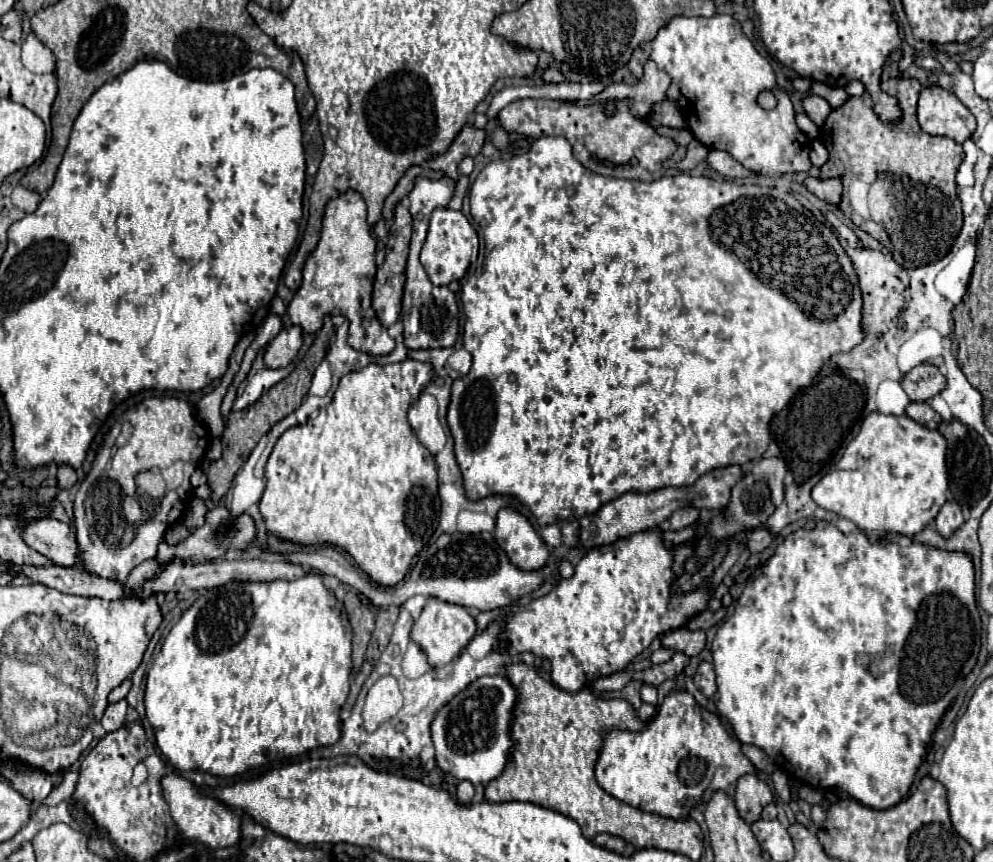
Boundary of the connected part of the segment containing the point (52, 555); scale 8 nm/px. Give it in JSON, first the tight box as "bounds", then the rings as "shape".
{"bounds":[23,517,81,567],"shape":[[[53,517],[39,519],[27,525],[23,539],[31,549],[49,557],[57,565],[63,567],[81,565],[81,557],[79,557],[81,553],[77,547],[75,531]]]}

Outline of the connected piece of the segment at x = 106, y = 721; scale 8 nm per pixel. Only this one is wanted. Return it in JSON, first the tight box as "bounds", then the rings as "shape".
{"bounds":[101,699,127,731],"shape":[[[121,699],[113,705],[109,705],[103,713],[103,719],[101,719],[101,725],[105,731],[117,731],[121,725],[123,725],[123,719],[125,719],[125,713],[127,713],[127,701]]]}

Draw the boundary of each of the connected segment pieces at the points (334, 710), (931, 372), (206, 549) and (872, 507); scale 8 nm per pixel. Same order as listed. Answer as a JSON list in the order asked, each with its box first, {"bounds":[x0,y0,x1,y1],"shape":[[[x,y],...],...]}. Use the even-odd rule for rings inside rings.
[{"bounds":[145,571,351,777],"shape":[[[315,571],[295,579],[295,581],[231,581],[227,585],[209,589],[205,595],[197,597],[197,601],[181,615],[181,619],[173,625],[169,635],[163,641],[161,653],[153,661],[153,667],[147,675],[147,689],[145,689],[145,709],[147,719],[155,731],[155,739],[167,761],[181,771],[187,769],[201,769],[209,771],[219,777],[239,775],[251,767],[265,765],[275,759],[295,757],[299,753],[323,746],[330,746],[341,737],[341,721],[339,721],[339,705],[345,703],[349,695],[349,677],[351,677],[351,625],[347,615],[343,617],[343,605],[329,593],[323,585],[323,577]]]},{"bounds":[901,363,945,401],"shape":[[[921,363],[903,375],[901,385],[911,401],[927,401],[943,391],[945,375],[935,365]]]},{"bounds":[157,505,257,565],"shape":[[[219,505],[211,511],[207,511],[205,515],[205,525],[195,529],[187,539],[179,541],[177,545],[169,545],[167,541],[161,541],[159,551],[157,551],[157,561],[161,561],[161,565],[167,563],[205,563],[205,561],[221,561],[225,557],[231,555],[231,551],[239,553],[251,547],[251,543],[255,541],[257,531],[255,531],[255,521],[251,519],[251,515],[243,513],[239,517],[233,517],[231,511],[225,505]]]},{"bounds":[813,413,949,541],"shape":[[[869,413],[859,435],[847,445],[843,457],[813,487],[813,501],[863,529],[871,541],[885,533],[915,535],[931,523],[947,501],[949,479],[945,467],[945,437],[911,417]]]}]

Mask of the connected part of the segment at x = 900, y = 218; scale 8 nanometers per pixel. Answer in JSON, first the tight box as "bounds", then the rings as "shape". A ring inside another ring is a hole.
{"bounds":[819,79,963,267],"shape":[[[889,79],[881,83],[881,89],[901,101],[901,121],[883,123],[873,111],[873,99],[869,97],[869,93],[863,93],[863,97],[849,97],[845,105],[829,113],[827,121],[821,127],[819,139],[827,147],[829,159],[821,167],[819,177],[841,177],[843,193],[839,209],[861,229],[865,229],[865,221],[881,223],[891,239],[893,259],[901,267],[923,267],[943,259],[961,231],[963,215],[961,201],[957,197],[955,173],[963,161],[963,147],[949,137],[929,135],[919,127],[917,99],[921,85],[917,79]]]}

